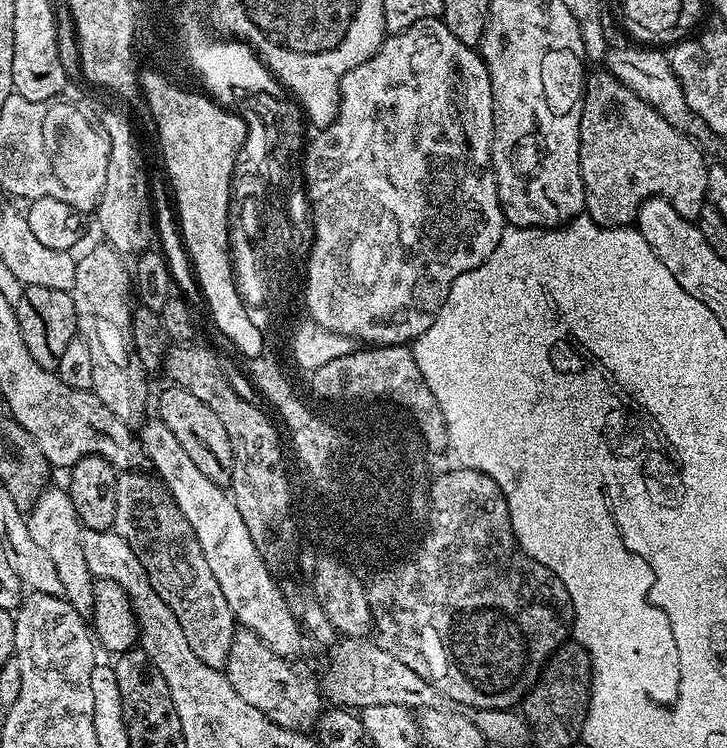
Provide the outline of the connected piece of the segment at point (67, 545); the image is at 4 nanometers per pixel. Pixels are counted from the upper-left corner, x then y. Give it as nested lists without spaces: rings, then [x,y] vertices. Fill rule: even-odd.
[[[49,486],[40,493],[31,508],[27,509],[26,519],[30,538],[35,544],[42,546],[50,558],[54,558],[54,566],[58,570],[58,578],[62,581],[63,597],[82,614],[92,611],[92,586],[94,577],[86,566],[86,558],[82,554],[82,528],[74,510],[74,502],[70,502],[67,491],[63,487]]]

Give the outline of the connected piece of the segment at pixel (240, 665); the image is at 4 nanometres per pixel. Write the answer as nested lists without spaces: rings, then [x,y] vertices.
[[[247,630],[237,631],[232,640],[230,654],[223,666],[223,673],[228,677],[230,686],[238,690],[238,698],[242,698],[254,710],[262,710],[274,722],[283,728],[295,732],[311,729],[322,711],[322,684],[312,676],[300,676],[295,663],[285,657],[274,654],[254,633]]]

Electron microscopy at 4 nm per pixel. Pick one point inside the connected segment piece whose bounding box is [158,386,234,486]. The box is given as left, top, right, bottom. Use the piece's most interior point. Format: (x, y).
(205, 440)

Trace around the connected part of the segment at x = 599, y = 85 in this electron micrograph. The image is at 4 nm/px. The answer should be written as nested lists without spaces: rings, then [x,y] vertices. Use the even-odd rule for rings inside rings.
[[[611,72],[587,73],[584,82],[584,105],[580,119],[578,162],[584,183],[586,214],[594,222],[607,228],[623,228],[635,221],[640,204],[652,197],[660,197],[673,204],[678,214],[695,221],[708,199],[709,161],[704,161],[700,148],[688,137],[687,131],[674,127],[654,106],[650,106],[634,90],[622,86]]]

